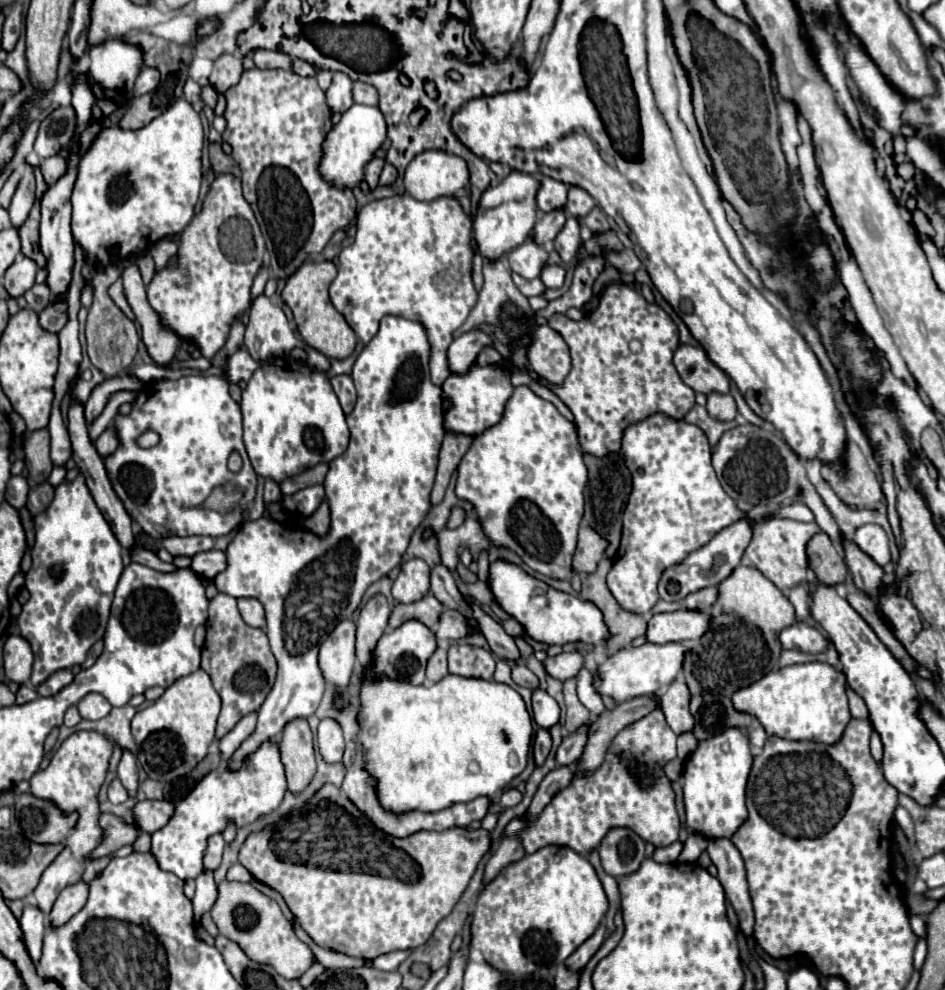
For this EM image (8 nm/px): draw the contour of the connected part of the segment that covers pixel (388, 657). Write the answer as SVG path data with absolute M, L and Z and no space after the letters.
M408 620L408 622L404 622L400 628L396 628L394 632L384 634L384 636L378 640L376 648L372 650L372 654L374 654L372 666L366 668L366 670L362 670L360 674L352 674L350 686L344 688L344 690L338 690L338 694L336 694L334 700L332 700L332 706L334 706L336 710L346 708L346 706L350 704L350 700L358 696L360 684L362 684L364 680L374 680L374 678L378 678L378 676L384 676L384 678L388 678L388 680L398 680L398 682L410 682L410 684L414 684L414 686L422 684L422 680L424 680L424 668L426 668L428 656L430 656L434 650L436 650L436 638L434 638L434 634L432 634L428 628L424 628L424 624L420 624L418 620Z

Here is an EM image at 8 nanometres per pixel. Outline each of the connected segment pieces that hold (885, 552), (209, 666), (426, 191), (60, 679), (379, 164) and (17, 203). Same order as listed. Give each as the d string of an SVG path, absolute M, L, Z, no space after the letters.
M864 524L856 528L854 538L856 544L880 566L886 566L890 562L890 548L888 548L888 536L882 526L878 524Z
M216 594L210 600L210 616L206 622L206 644L202 648L202 670L208 672L216 692L222 698L222 712L218 716L218 726L216 726L216 742L218 742L238 724L238 720L242 716L260 708L260 704L264 702L264 696L270 692L274 678L276 678L276 660L270 652L266 632L258 630L258 628L250 628L248 624L244 624L244 620L236 608L236 598L228 596L228 594Z
M426 150L408 164L406 174L404 174L404 188L406 188L406 194L410 194L416 200L436 200L440 196L454 196L458 198L470 218L471 203L466 196L468 180L470 180L470 170L468 170L468 164L460 156L446 154L440 150Z
M58 670L44 684L40 684L36 690L38 690L40 696L54 696L64 686L68 686L72 680L74 680L74 674L70 670Z
M374 158L368 166L366 166L366 182L370 186L370 190L374 190L378 186L378 178L380 178L380 172L384 168L384 158Z
M28 164L26 172L24 172L20 184L18 184L18 190L12 198L12 204L8 208L14 228L20 228L24 224L32 204L34 204L34 174L32 174L32 166Z

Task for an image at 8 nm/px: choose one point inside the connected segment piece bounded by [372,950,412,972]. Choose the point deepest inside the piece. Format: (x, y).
(386, 962)

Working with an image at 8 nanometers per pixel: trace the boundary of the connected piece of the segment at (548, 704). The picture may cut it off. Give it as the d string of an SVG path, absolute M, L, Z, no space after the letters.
M546 690L532 692L532 712L534 712L534 722L546 730L552 728L560 718L560 708Z

